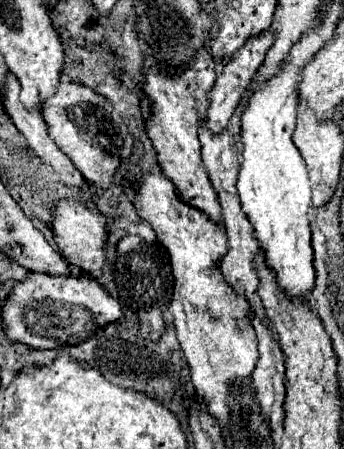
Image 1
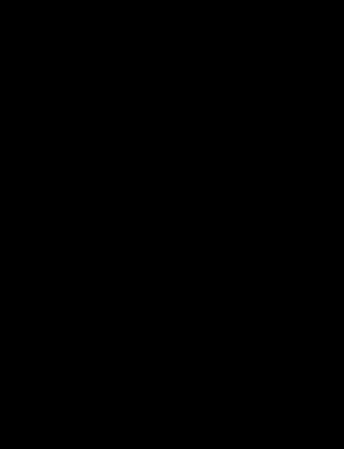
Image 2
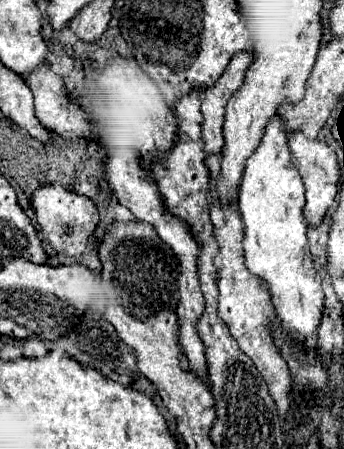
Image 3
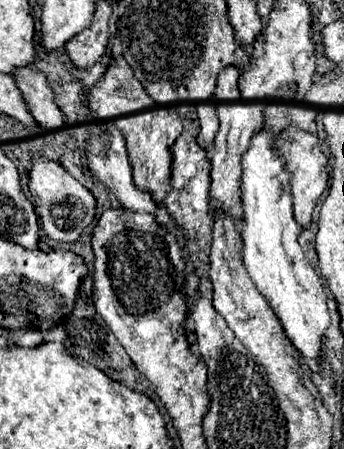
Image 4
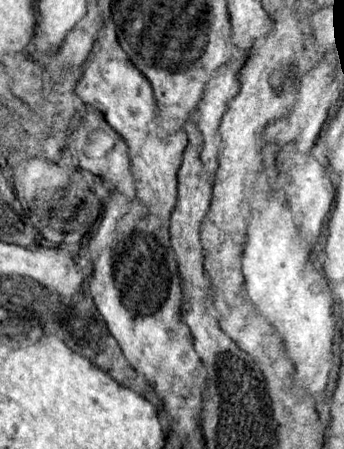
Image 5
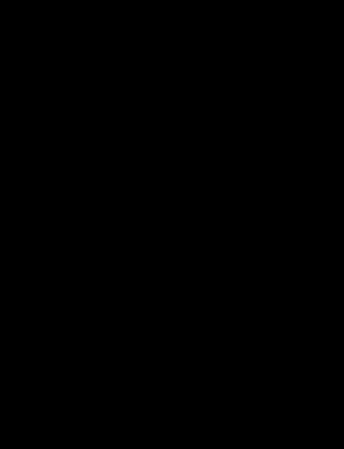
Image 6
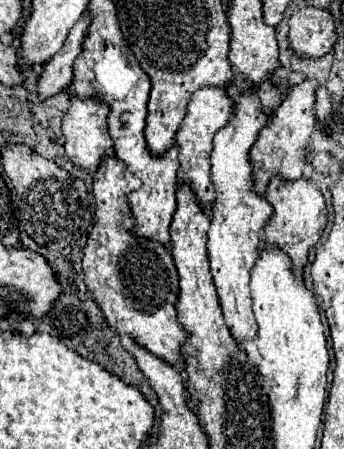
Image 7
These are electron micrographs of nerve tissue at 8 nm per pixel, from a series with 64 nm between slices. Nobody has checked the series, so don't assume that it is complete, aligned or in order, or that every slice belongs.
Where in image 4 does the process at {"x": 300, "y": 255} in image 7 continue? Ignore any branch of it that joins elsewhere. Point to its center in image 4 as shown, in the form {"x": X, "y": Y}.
{"x": 303, "y": 154}

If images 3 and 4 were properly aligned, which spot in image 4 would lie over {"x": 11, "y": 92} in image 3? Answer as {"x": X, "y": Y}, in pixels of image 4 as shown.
{"x": 13, "y": 100}

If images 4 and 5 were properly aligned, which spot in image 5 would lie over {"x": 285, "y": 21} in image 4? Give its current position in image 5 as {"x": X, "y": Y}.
{"x": 285, "y": 7}

